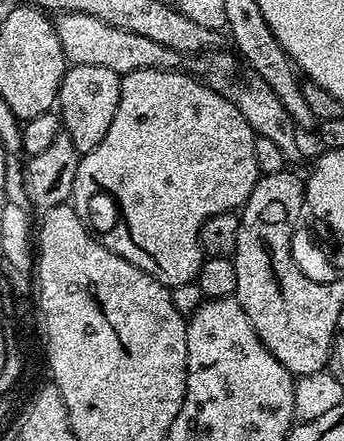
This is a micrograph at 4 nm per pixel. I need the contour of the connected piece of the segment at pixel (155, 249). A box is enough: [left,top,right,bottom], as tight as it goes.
[75,69,258,287]

